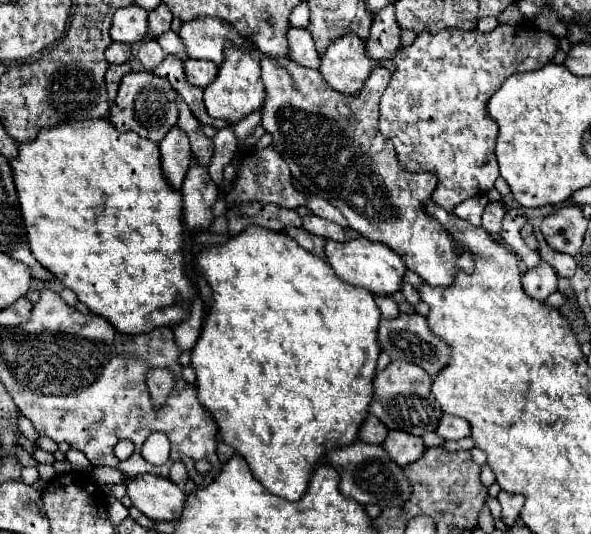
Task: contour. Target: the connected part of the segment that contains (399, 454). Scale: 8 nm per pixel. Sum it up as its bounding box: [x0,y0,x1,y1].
[382,431,424,467]

